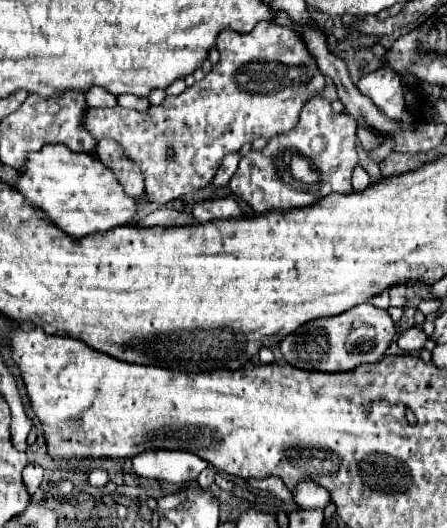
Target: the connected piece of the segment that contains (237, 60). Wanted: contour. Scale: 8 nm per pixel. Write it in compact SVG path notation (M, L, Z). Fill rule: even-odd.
M259 22L247 34L223 30L217 40L217 50L221 60L201 82L193 84L193 88L187 88L179 96L167 96L161 106L151 106L149 112L135 112L113 106L91 108L85 114L83 124L97 140L101 136L117 140L125 148L127 156L139 164L145 176L145 194L151 202L167 204L207 186L221 166L225 154L237 152L245 142L253 142L259 136L271 140L273 136L291 130L299 120L303 104L315 94L321 94L325 88L325 76L317 68L315 58L309 54L303 40L289 28L271 22ZM167 148L175 150L173 158L167 158Z

